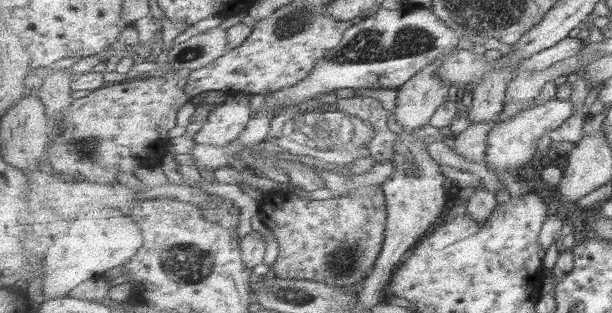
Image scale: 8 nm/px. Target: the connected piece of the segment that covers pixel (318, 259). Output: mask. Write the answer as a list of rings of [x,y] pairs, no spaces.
[[[383,185],[365,186],[349,196],[322,200],[267,189],[258,214],[278,243],[278,256],[272,265],[275,275],[327,283],[349,295],[358,295],[353,285],[364,282],[374,269],[388,229]]]

